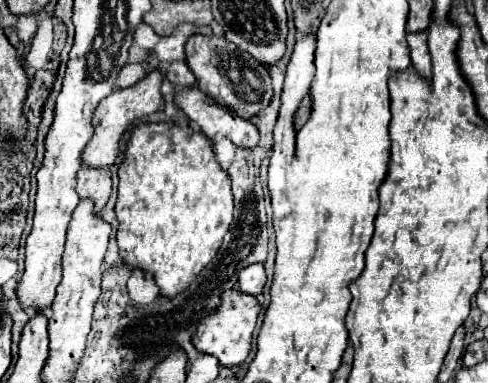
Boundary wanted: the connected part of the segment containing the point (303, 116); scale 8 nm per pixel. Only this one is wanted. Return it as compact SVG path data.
M308 94L308 96L304 96L304 100L296 112L296 130L300 130L300 126L304 126L304 122L308 122L310 114L312 114L312 96Z

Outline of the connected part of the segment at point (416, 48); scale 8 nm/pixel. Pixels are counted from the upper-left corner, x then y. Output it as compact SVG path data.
M420 32L416 36L408 34L408 44L410 44L410 56L412 56L416 70L424 78L428 78L430 76L430 54L428 54L428 46L426 46L426 32Z

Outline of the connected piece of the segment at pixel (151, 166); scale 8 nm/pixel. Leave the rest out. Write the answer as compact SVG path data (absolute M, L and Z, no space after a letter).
M170 122L142 124L134 130L128 146L126 158L118 170L118 248L122 262L132 270L142 270L154 276L156 286L164 298L174 298L184 292L212 262L222 246L224 234L232 224L232 192L230 178L218 166L210 140L196 128L176 126Z

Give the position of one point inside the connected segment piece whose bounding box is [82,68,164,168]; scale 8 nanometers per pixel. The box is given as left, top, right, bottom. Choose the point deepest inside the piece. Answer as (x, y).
(116, 113)

